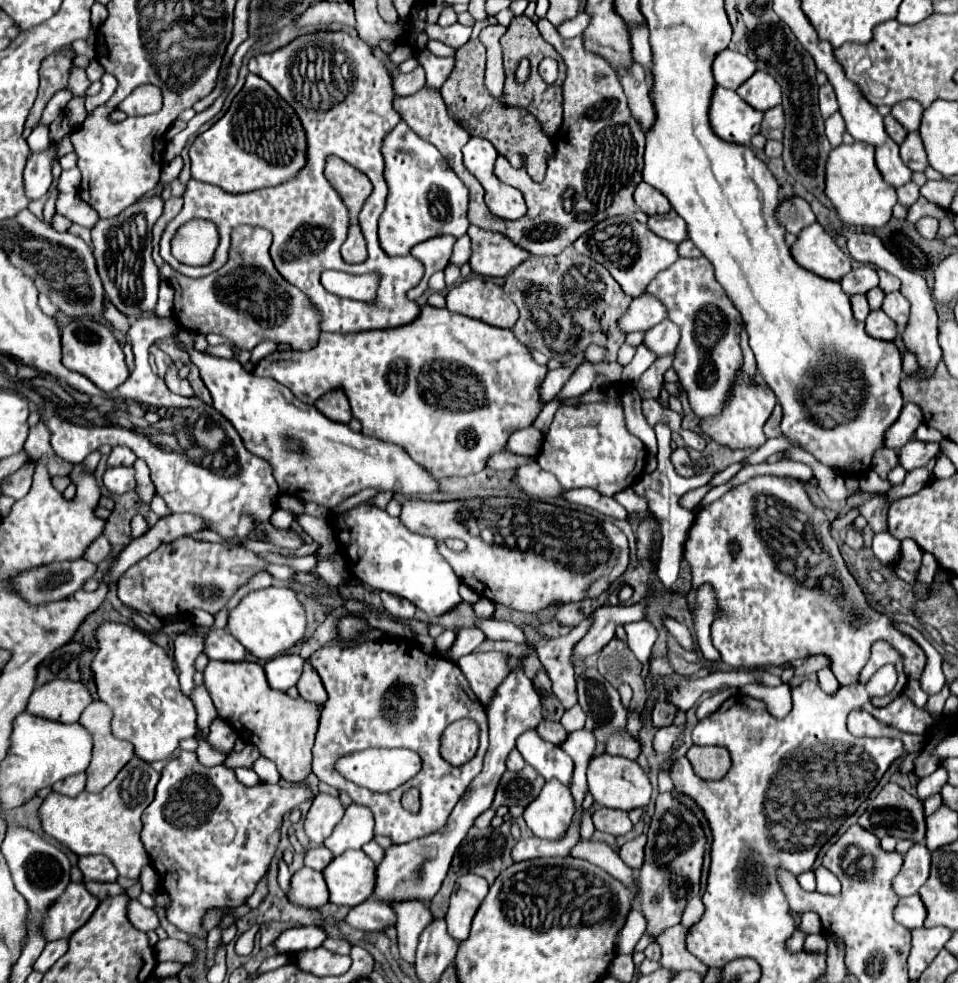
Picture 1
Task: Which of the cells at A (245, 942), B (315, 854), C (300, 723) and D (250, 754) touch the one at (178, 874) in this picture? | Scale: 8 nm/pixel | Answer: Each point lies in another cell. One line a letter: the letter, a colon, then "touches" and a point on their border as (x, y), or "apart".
A: apart
B: apart
C: touches (295, 784)
D: touches (227, 766)

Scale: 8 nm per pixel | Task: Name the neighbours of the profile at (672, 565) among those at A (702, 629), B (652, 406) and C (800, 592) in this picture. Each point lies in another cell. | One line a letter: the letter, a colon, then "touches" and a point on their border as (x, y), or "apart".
A: apart
B: touches (666, 423)
C: touches (687, 535)

